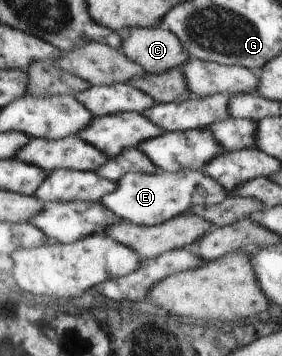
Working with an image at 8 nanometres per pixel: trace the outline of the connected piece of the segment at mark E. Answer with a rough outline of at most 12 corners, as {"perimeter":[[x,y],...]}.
{"perimeter":[[202,171],[130,172],[102,205],[160,225],[228,191]]}

